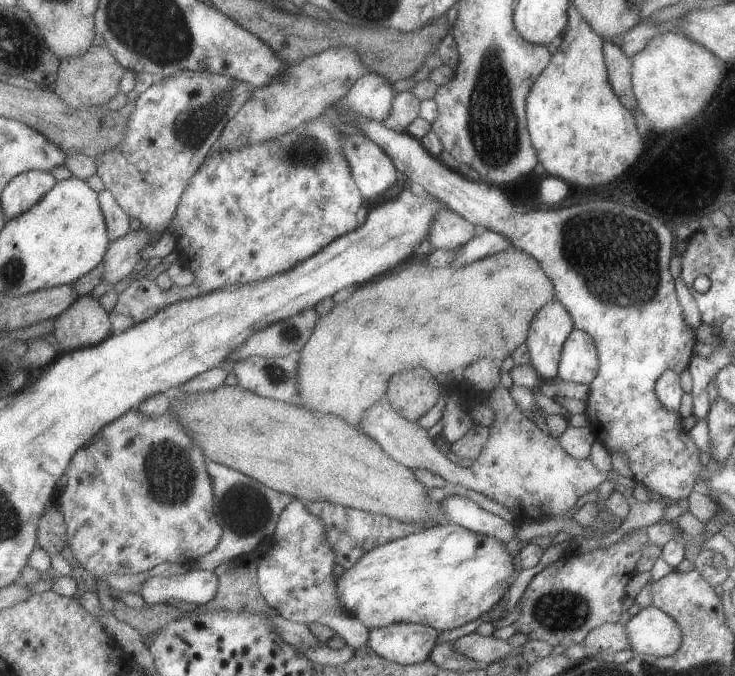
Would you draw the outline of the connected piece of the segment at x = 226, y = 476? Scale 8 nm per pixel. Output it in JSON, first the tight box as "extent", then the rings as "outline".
{"extent":[192,460,299,571],"outline":[[[207,460],[207,466],[216,492],[216,515],[224,528],[224,536],[211,553],[193,562],[192,566],[201,570],[214,571],[224,562],[256,552],[268,538],[275,534],[282,512],[293,501],[299,500],[292,494],[265,486],[233,467],[209,460]]]}

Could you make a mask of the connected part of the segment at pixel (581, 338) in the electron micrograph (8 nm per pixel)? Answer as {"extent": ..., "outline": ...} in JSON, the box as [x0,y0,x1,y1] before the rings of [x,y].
{"extent":[556,329,598,385],"outline":[[[571,329],[563,343],[556,376],[562,381],[588,385],[598,371],[598,354],[593,339],[579,329]]]}

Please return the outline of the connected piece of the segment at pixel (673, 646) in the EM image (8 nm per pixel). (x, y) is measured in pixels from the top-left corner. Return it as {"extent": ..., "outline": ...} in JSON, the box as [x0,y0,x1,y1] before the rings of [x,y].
{"extent":[623,604,680,657],"outline":[[[651,604],[639,609],[623,626],[633,654],[664,657],[675,653],[680,645],[678,624]]]}

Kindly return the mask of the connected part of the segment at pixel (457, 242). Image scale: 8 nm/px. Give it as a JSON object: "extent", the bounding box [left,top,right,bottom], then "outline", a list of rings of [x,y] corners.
{"extent":[428,206,475,251],"outline":[[[444,206],[432,220],[428,241],[433,249],[452,251],[471,240],[474,237],[473,230],[475,228],[470,222]]]}

